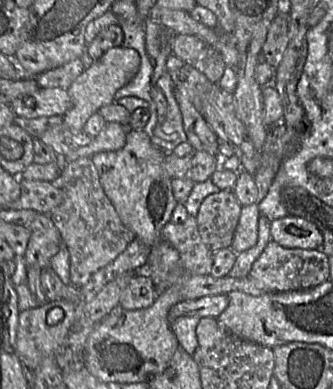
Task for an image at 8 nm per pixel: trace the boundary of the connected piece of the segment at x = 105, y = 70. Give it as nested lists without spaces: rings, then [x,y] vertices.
[[[123,46],[109,49],[102,57],[95,60],[67,88],[71,98],[71,107],[63,115],[63,120],[68,128],[74,132],[82,132],[89,117],[101,107],[114,102],[116,92],[136,76],[140,66],[141,57],[139,52],[136,49]]]

